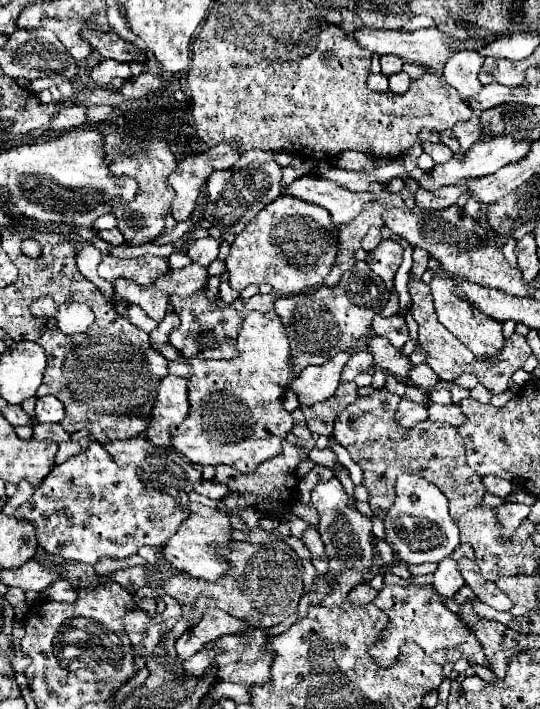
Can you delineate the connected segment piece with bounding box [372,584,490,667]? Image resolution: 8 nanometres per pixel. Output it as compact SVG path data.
M385 584L380 589L380 595L374 601L374 605L388 615L388 625L380 633L380 637L382 637L380 647L374 647L376 653L372 655L372 659L380 667L388 667L388 665L396 663L400 647L408 641L420 645L424 649L424 653L440 665L458 661L458 659L466 659L466 661L474 661L482 667L490 667L490 665L486 665L486 655L482 651L480 641L474 637L474 633L470 633L470 629L466 629L466 623L456 613L452 613L446 605L442 605L440 595L436 593L436 589L432 585L416 584L402 587Z

